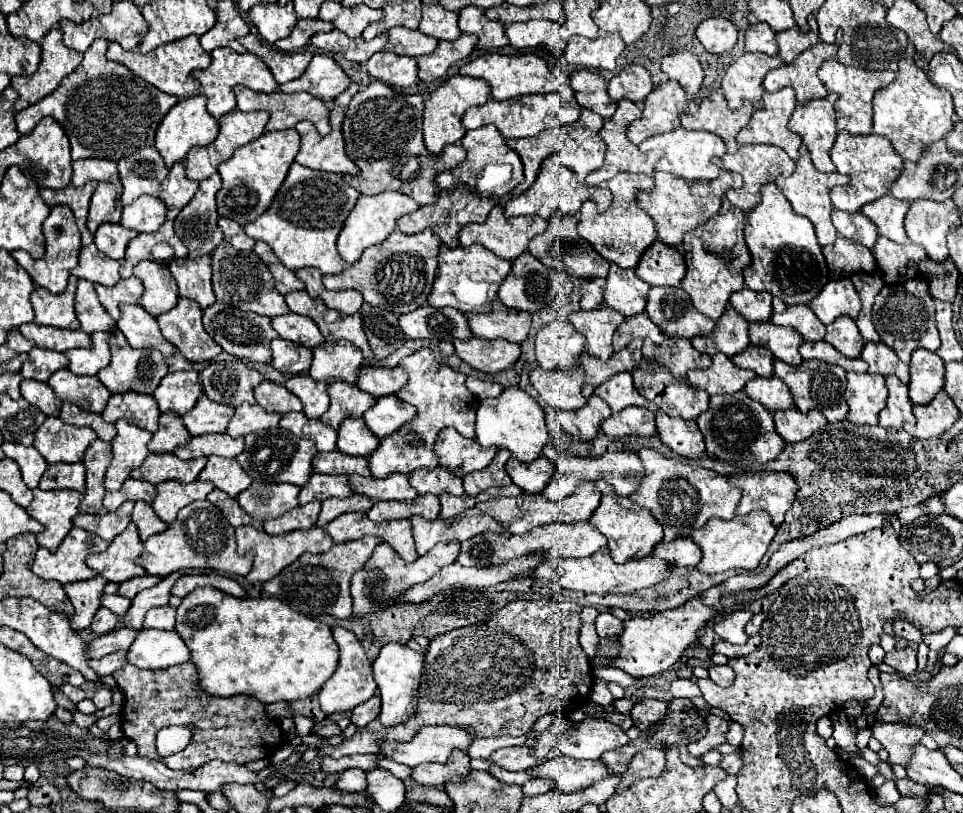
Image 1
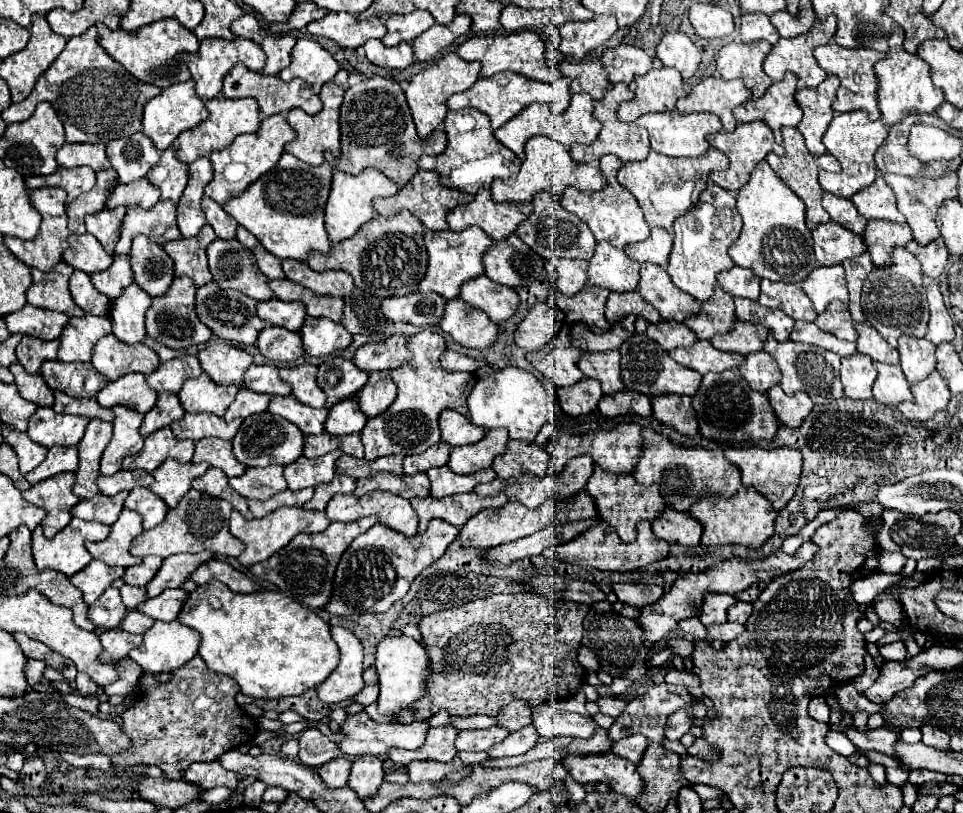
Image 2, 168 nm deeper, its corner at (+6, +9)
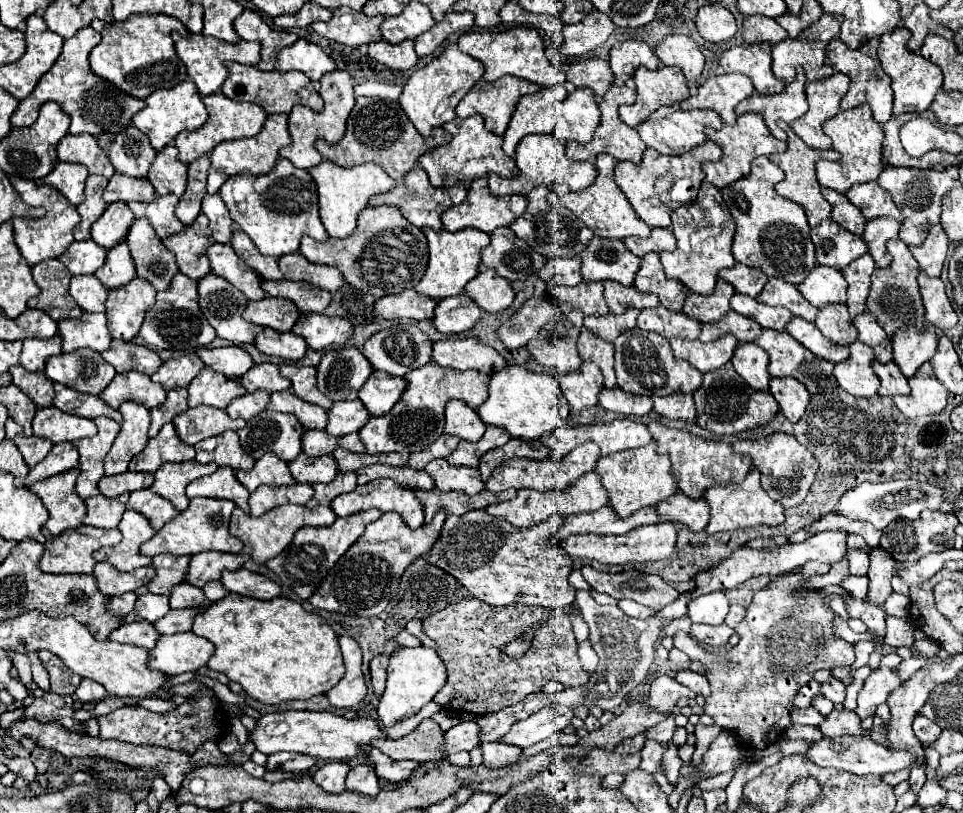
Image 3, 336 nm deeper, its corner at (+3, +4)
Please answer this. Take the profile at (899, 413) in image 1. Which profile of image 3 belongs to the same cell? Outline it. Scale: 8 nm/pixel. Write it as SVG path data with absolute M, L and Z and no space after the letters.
M873 362L873 370L881 380L881 388L879 388L879 396L897 396L897 394L909 394L909 384L907 378L901 374L901 370L897 368L895 362Z

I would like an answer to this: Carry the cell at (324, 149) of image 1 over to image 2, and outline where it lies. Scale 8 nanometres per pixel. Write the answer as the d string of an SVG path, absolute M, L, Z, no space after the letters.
M340 69L336 73L336 77L332 81L328 81L322 91L320 91L320 99L324 103L322 111L316 115L308 115L302 109L292 109L286 115L288 125L296 131L296 139L286 143L284 149L288 153L292 153L294 157L298 157L300 161L308 163L308 165L320 165L324 163L324 151L330 151L334 157L340 157L340 105L344 99L344 93L348 89L348 73L344 69Z

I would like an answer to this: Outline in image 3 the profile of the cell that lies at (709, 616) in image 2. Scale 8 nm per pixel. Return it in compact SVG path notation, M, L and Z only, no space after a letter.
M715 590L715 592L703 594L695 600L691 600L687 616L699 624L719 626L719 624L723 624L723 618L727 612L729 612L729 602L727 602L725 594Z

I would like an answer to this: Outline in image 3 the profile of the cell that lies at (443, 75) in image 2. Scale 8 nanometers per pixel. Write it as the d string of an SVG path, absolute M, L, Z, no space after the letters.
M447 46L439 58L429 62L423 68L417 68L407 84L403 86L403 94L399 98L401 108L405 110L407 118L415 124L421 136L429 136L435 126L441 126L455 118L455 106L461 98L483 78L483 64L469 54L463 54L457 46Z

